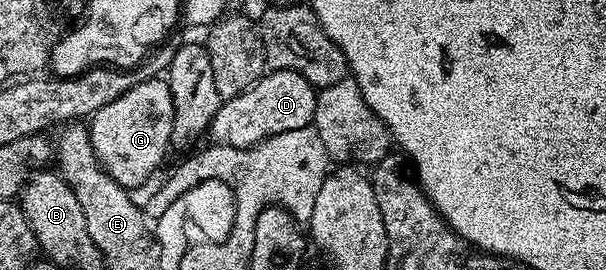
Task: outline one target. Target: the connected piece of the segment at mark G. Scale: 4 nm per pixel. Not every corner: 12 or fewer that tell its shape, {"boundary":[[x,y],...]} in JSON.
{"boundary":[[137,83],[88,123],[100,165],[135,189],[171,150],[170,85]]}

